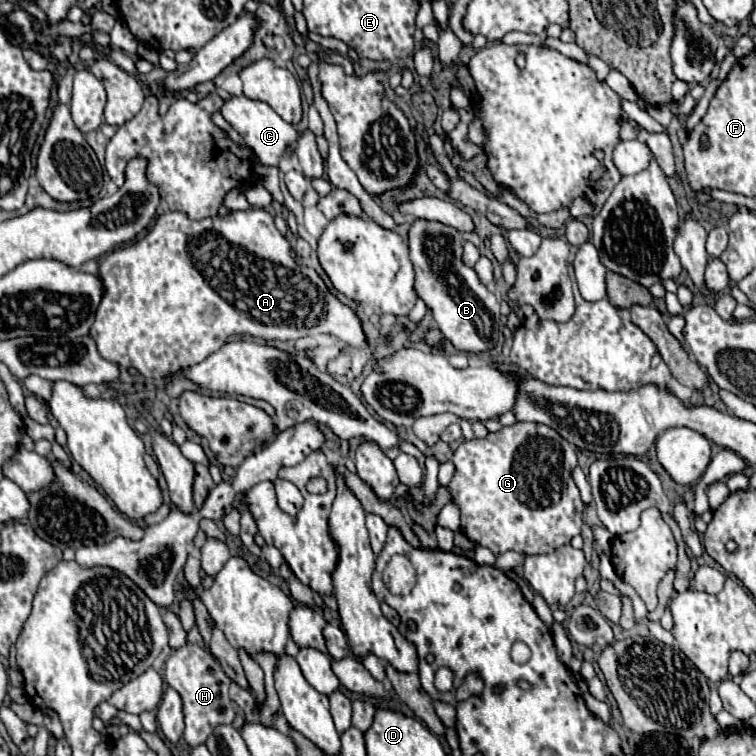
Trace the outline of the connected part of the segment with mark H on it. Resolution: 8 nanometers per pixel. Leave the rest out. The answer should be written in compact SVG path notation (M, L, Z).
M185 644L181 650L175 650L165 664L165 682L179 692L183 700L185 716L185 742L189 746L203 744L205 738L213 732L217 724L233 724L235 710L229 698L229 676L221 670L217 660L201 650L197 644Z

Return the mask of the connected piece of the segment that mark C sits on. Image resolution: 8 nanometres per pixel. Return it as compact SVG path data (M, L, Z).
M243 94L241 96L231 96L229 100L225 100L225 104L221 106L219 112L243 136L243 140L255 152L255 156L259 158L261 164L277 166L281 156L287 154L289 150L293 150L293 146L297 142L295 128L289 122L285 122L267 102L251 100L247 96L243 96Z

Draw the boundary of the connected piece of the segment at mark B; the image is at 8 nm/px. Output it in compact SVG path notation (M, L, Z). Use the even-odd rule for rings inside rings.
M415 220L409 228L409 260L415 268L415 294L431 310L437 328L459 350L485 352L491 350L501 338L499 302L479 282L473 268L463 262L463 238L461 234L435 220Z

